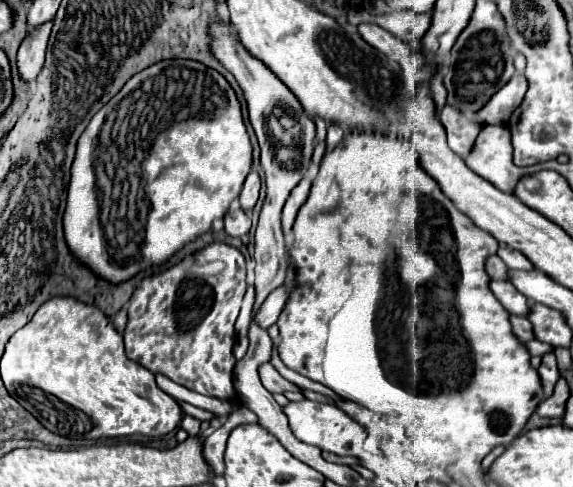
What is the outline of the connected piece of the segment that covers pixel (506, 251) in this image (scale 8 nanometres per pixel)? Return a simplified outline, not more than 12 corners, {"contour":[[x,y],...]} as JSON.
{"contour":[[500,247],[506,267],[532,270],[532,263],[519,251]]}

